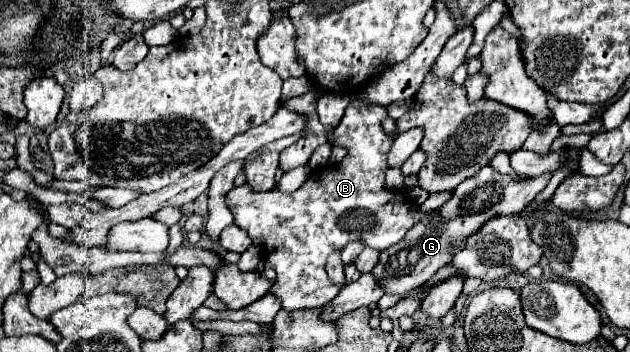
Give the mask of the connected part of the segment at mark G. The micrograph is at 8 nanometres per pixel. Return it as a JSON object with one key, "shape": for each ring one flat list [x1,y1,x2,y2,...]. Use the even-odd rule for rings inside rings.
{"shape":[[482,167,474,177,466,179,458,189,452,193,450,201,446,201,436,213,428,215,408,235,382,251,378,265,374,267,372,275,380,279,380,285,386,293,402,295,412,291,414,287,426,283,440,267,450,263,452,255,464,247,466,239,480,231,480,227,496,217,496,215,516,215,520,213,550,181,550,173,540,177,520,177,520,181,498,173,494,167]]}

